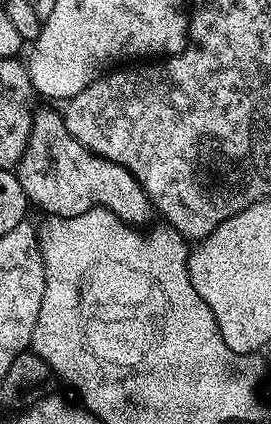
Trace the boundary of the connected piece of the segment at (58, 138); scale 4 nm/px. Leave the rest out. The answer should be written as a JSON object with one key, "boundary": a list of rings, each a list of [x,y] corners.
{"boundary":[[[39,107],[34,113],[32,130],[28,138],[28,146],[17,166],[20,186],[24,186],[24,194],[31,205],[43,208],[51,217],[60,219],[76,218],[93,208],[106,208],[114,216],[129,226],[144,226],[155,215],[154,206],[150,203],[148,194],[140,186],[140,182],[124,166],[96,154],[91,148],[86,148],[72,134],[68,134],[68,126],[61,111],[53,112],[50,108]]]}

